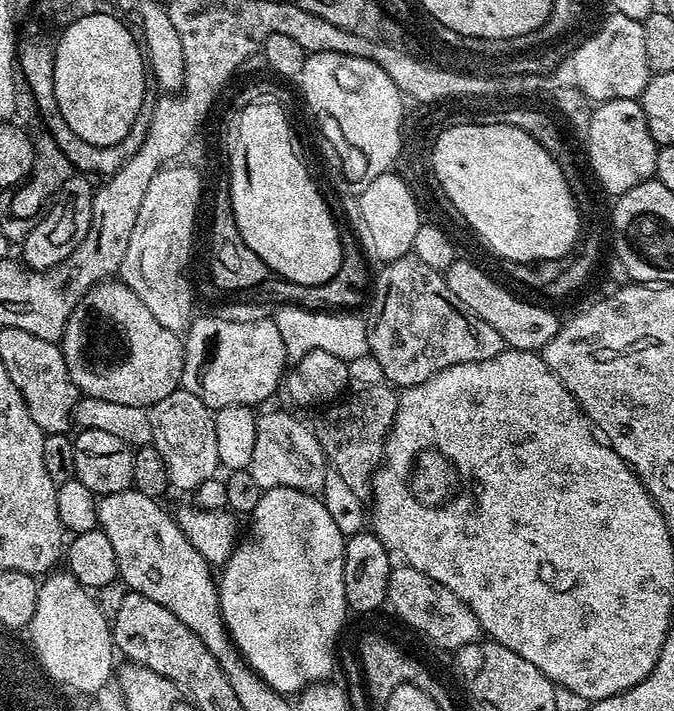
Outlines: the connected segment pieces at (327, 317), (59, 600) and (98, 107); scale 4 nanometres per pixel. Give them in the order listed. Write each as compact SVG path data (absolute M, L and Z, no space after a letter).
M286 304L275 309L274 319L278 326L278 334L282 334L282 342L286 346L286 354L289 361L301 360L308 352L314 350L326 350L326 354L334 354L334 358L345 362L360 360L363 356L369 355L368 351L368 329L369 325L364 324L356 317L356 314L349 314L344 310L329 310L327 312L312 312L309 308L299 308L293 304Z
M67 570L53 571L39 581L34 618L26 629L26 635L32 639L31 651L49 681L64 682L83 694L99 691L114 676L110 620L107 615L104 617L92 596L95 595L83 588Z
M87 15L78 22L71 22L63 43L59 43L53 54L54 96L71 135L99 148L122 142L122 138L130 134L134 118L138 118L138 114L145 107L144 76L146 80L146 61L141 45L133 29L131 32L119 15L112 20L103 16Z

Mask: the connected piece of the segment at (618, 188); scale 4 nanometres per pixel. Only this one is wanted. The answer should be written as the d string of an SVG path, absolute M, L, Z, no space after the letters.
M639 99L605 100L593 107L589 126L589 162L597 184L612 198L618 198L626 194L626 190L634 190L634 186L655 177L657 147L654 138L650 138L650 126L646 126L646 114Z

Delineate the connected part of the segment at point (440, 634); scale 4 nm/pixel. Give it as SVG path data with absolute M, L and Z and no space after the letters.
M407 566L393 567L392 577L388 583L387 603L392 604L396 616L404 624L409 624L420 636L425 636L432 644L440 648L455 650L466 646L470 642L481 639L482 633L478 618L474 618L474 612L454 590L446 590L434 578L422 574L418 570Z

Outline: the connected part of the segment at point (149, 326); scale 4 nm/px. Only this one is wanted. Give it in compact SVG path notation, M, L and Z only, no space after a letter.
M105 282L91 288L71 312L66 330L58 343L77 393L90 398L150 409L152 404L179 389L184 379L184 346L181 337L166 330L166 326L162 326L162 322L158 322L158 318L146 310L146 302L142 302L142 298L138 298L138 294L134 294L134 290L123 282Z

